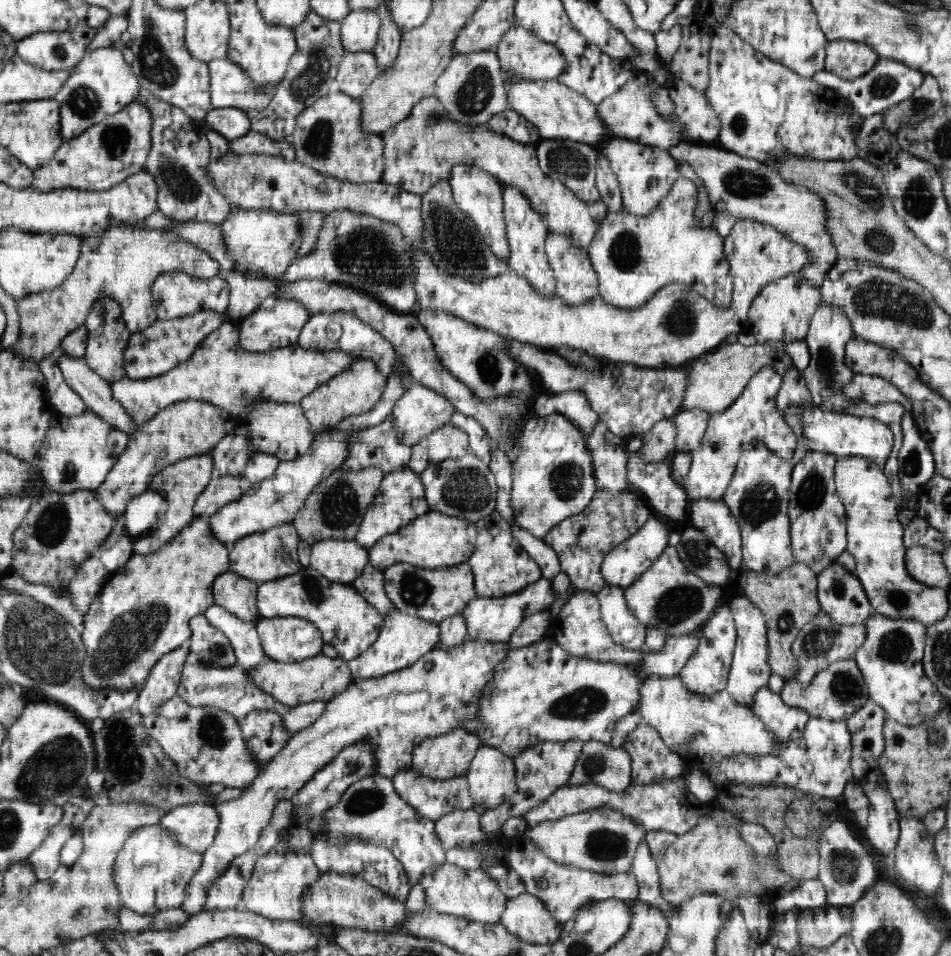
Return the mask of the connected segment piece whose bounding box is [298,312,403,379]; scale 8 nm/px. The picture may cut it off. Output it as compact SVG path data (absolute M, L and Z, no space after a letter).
M311 313L311 318L300 334L298 345L309 351L341 350L357 359L372 360L379 367L385 379L391 376L394 364L403 366L399 352L394 349L392 344L389 344L380 333L374 328L368 327L368 324L352 313Z

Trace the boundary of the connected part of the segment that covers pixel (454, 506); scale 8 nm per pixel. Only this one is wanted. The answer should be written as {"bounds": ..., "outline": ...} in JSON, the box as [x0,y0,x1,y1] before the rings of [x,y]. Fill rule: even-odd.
{"bounds":[419,452,498,523],"outline":[[[472,452],[459,459],[430,464],[419,475],[428,506],[432,511],[476,523],[478,520],[489,519],[490,514],[496,509],[498,485],[494,482],[494,473],[490,470],[489,462],[483,461]]]}

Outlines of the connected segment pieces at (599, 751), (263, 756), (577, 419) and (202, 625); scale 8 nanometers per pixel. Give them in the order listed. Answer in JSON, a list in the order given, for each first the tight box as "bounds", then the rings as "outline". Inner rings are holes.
[{"bounds":[568,741,632,792],"outline":[[[586,741],[568,785],[585,786],[588,782],[606,788],[606,791],[625,792],[632,785],[631,772],[631,758],[625,748]]]},{"bounds":[239,712,292,765],"outline":[[[248,712],[248,716],[244,716],[244,720],[239,721],[241,731],[253,759],[262,765],[269,763],[274,756],[276,756],[285,746],[286,743],[292,738],[289,732],[283,727],[281,716],[279,712]]]},{"bounds":[531,390,599,436],"outline":[[[569,390],[554,394],[549,397],[535,397],[531,410],[537,416],[546,416],[552,413],[564,415],[577,430],[584,436],[590,436],[599,418],[596,411],[592,410],[588,397],[584,391]]]},{"bounds":[187,614,237,668],"outline":[[[204,614],[192,618],[190,625],[191,635],[187,644],[194,660],[201,660],[214,668],[237,665],[232,643],[221,630],[208,622]]]}]

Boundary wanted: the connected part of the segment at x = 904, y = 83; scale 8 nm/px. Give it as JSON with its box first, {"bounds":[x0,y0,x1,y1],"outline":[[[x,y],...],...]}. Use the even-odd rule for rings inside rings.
{"bounds":[812,56,924,117],"outline":[[[878,56],[874,68],[872,68],[870,72],[862,74],[860,78],[844,80],[838,75],[822,70],[822,72],[816,72],[816,74],[812,76],[812,79],[820,84],[820,86],[833,90],[845,101],[848,101],[849,104],[854,107],[854,111],[864,117],[876,114],[876,112],[883,112],[896,104],[900,104],[900,102],[904,102],[907,98],[910,98],[915,90],[920,88],[922,80],[924,80],[924,73],[910,68],[897,60],[890,60],[889,58]]]}

